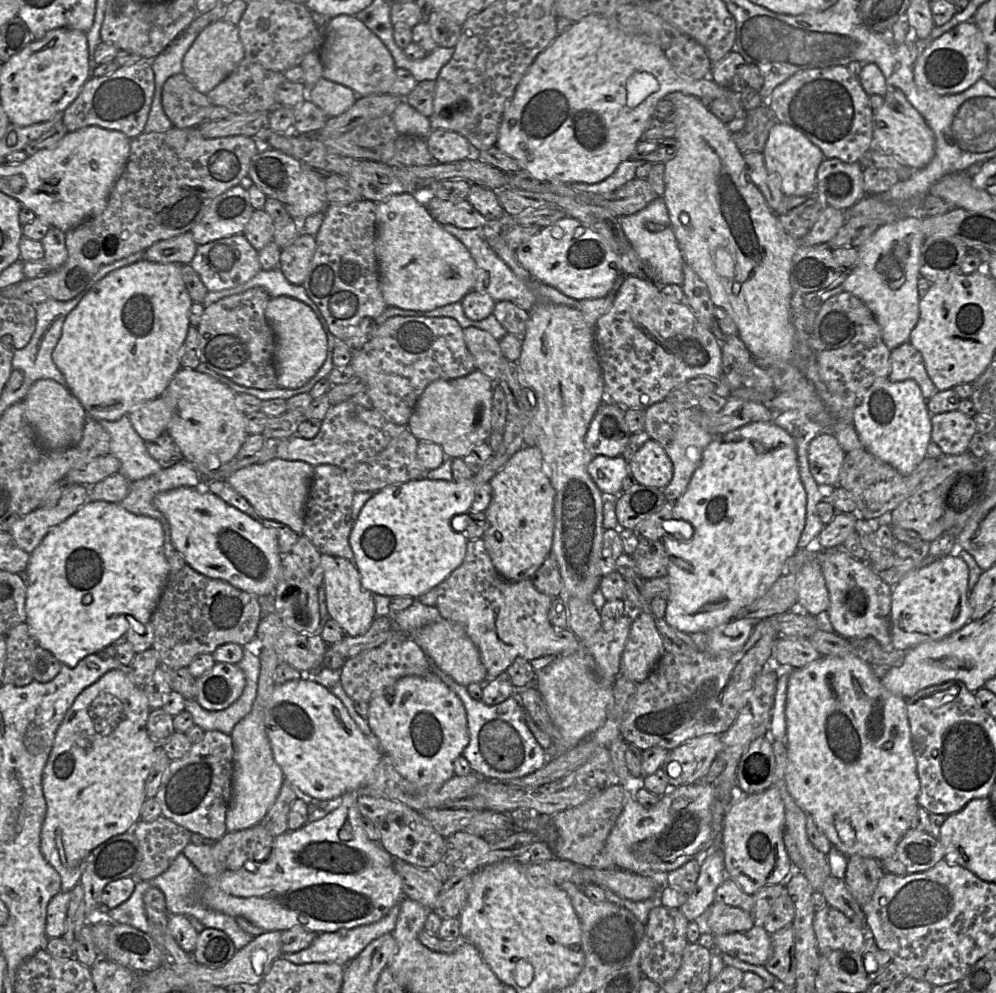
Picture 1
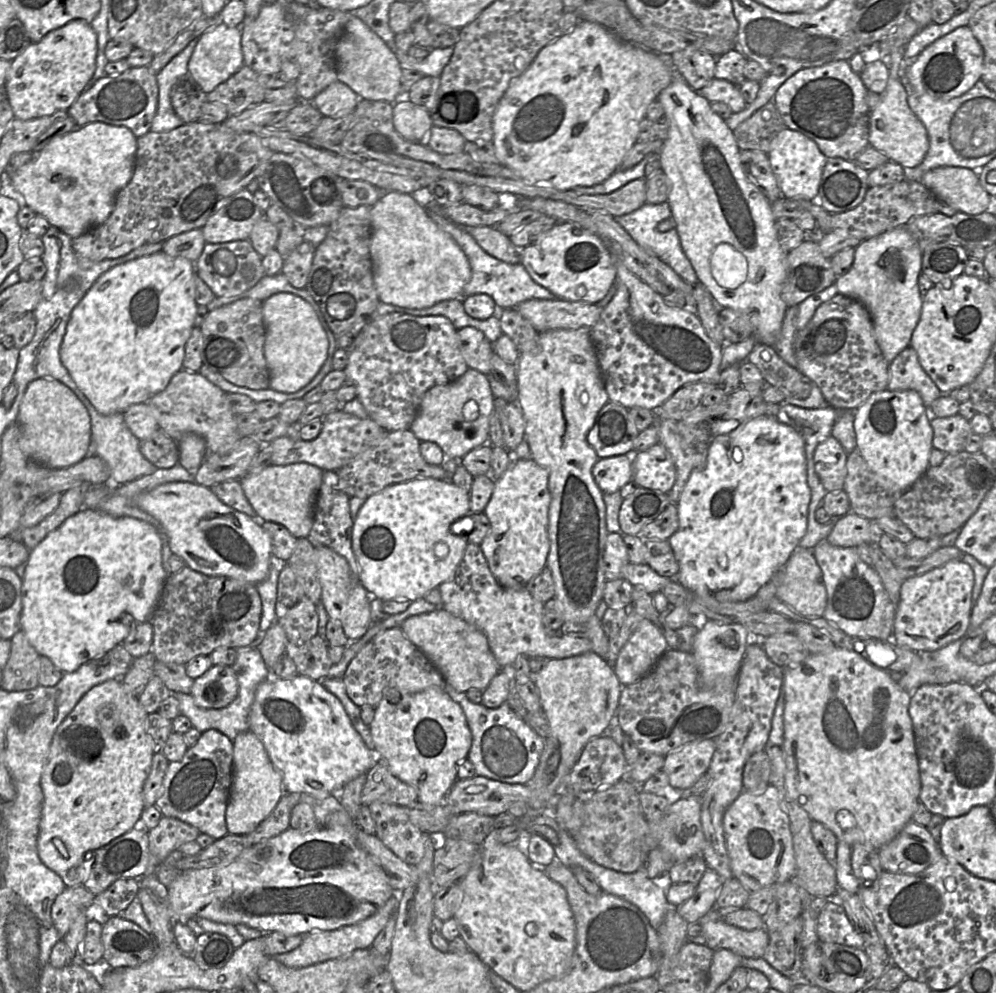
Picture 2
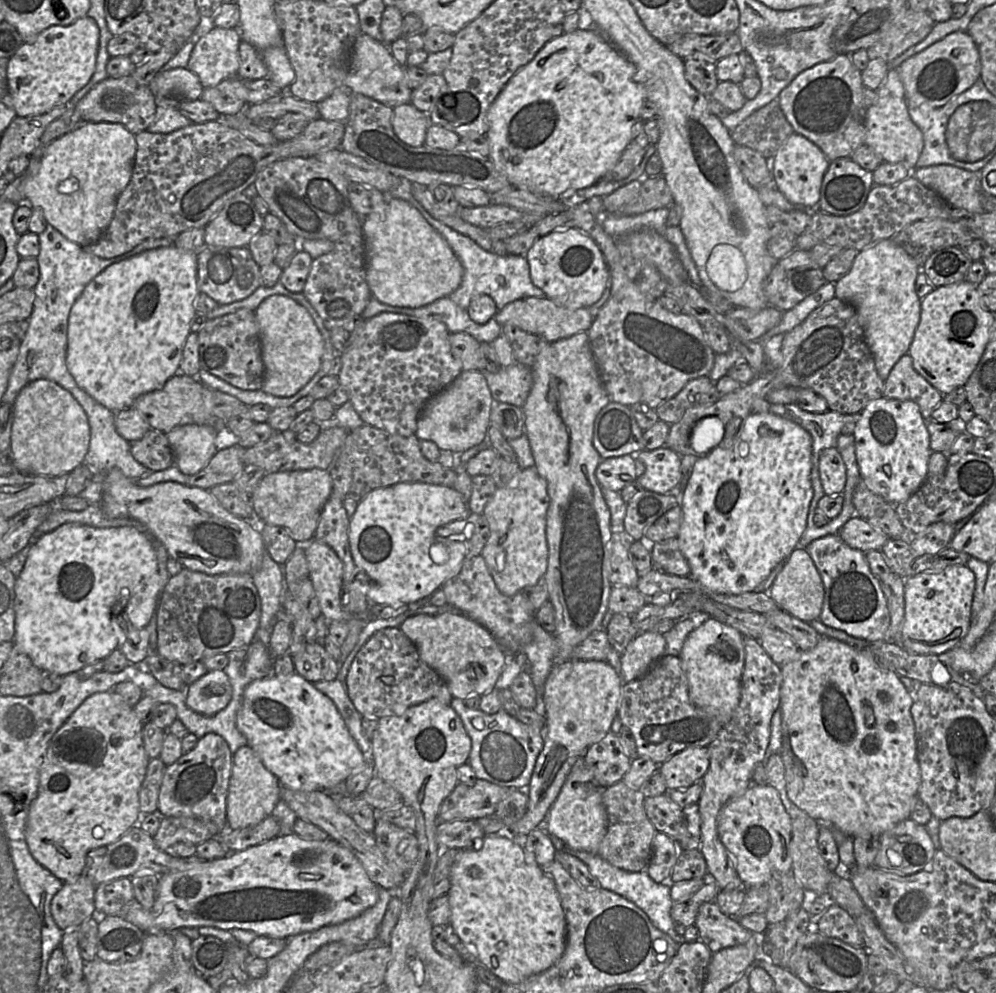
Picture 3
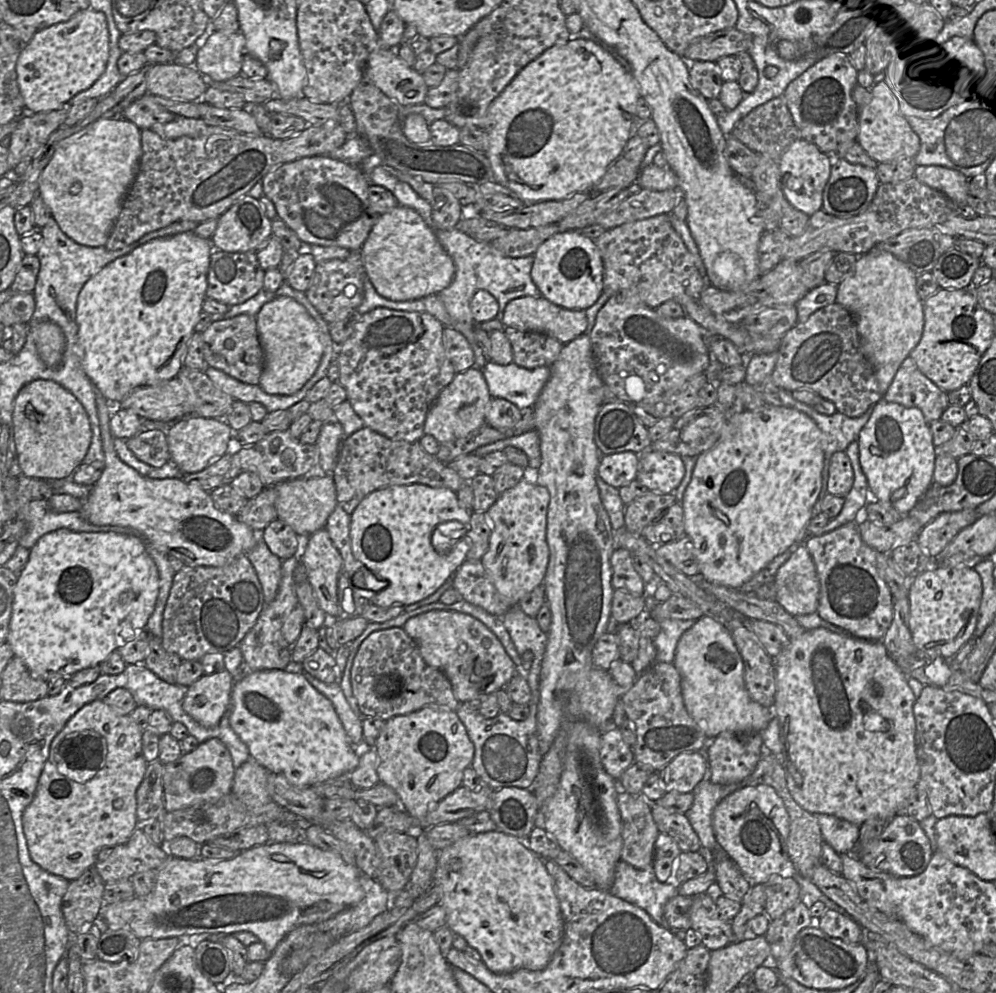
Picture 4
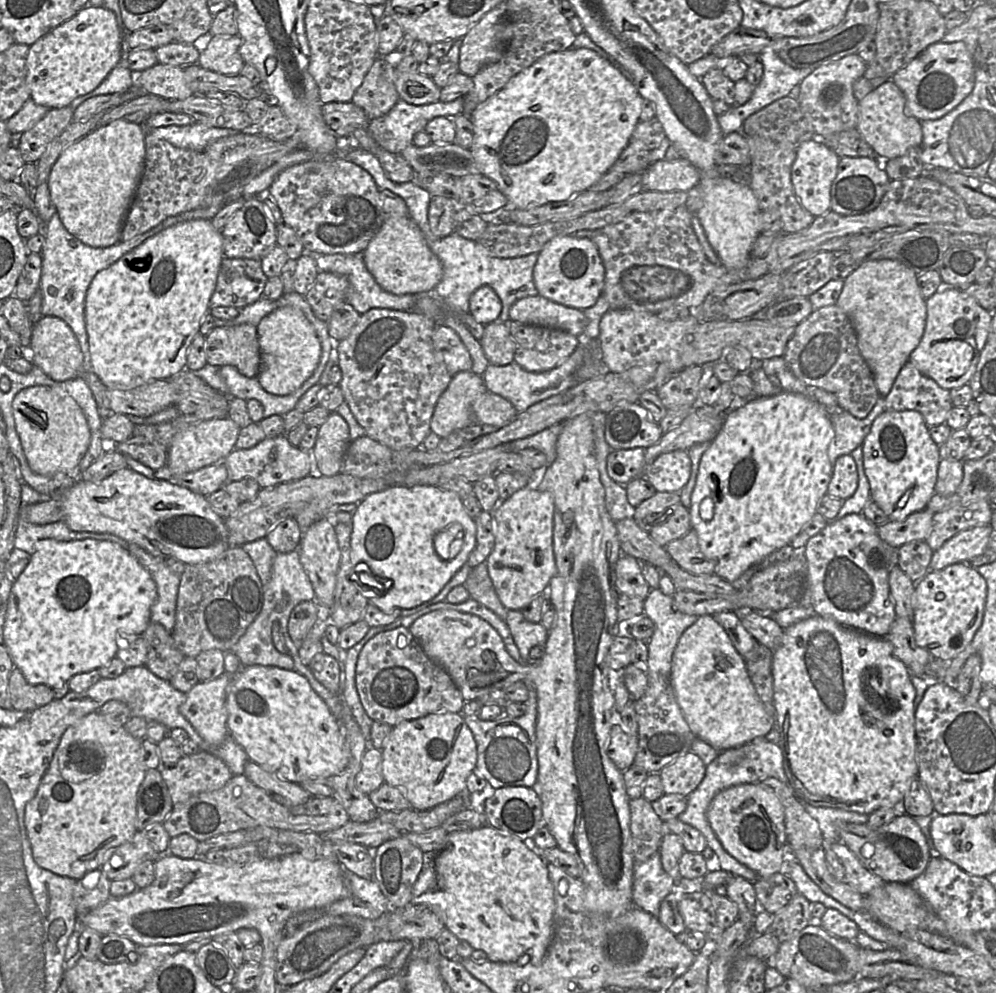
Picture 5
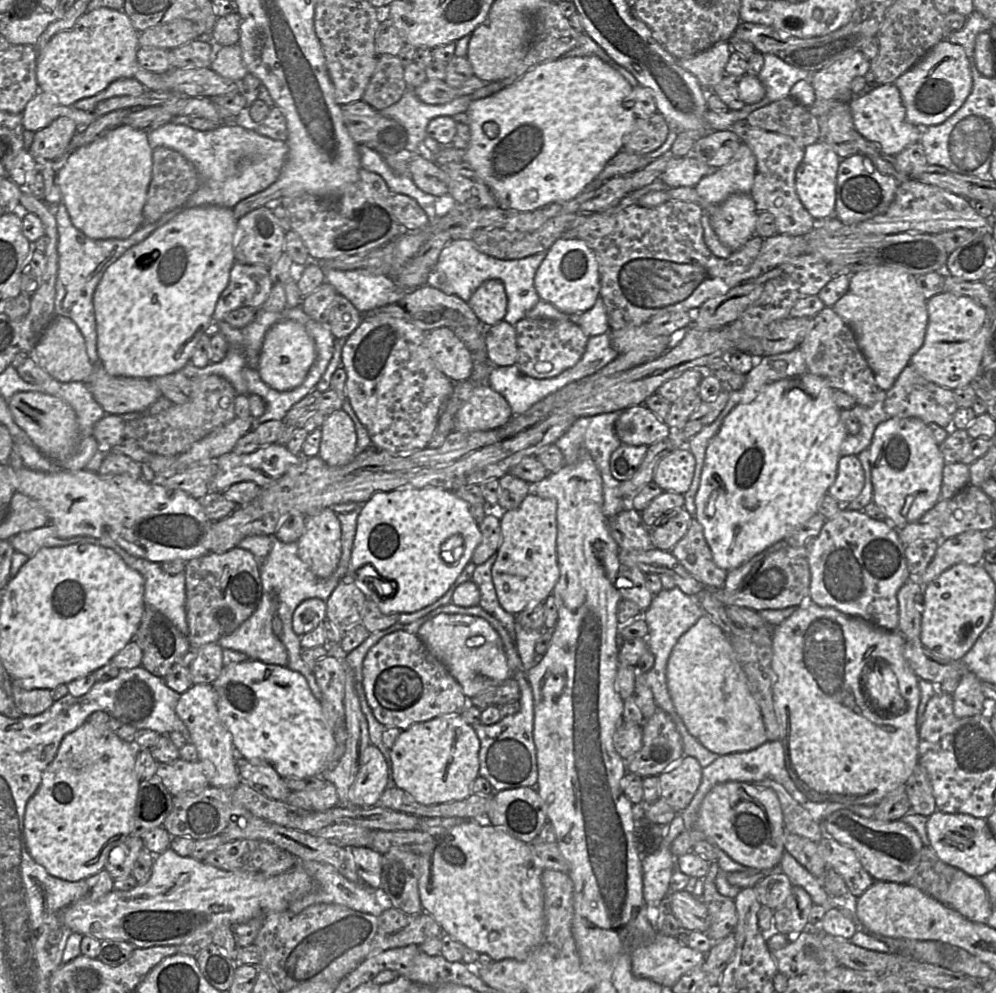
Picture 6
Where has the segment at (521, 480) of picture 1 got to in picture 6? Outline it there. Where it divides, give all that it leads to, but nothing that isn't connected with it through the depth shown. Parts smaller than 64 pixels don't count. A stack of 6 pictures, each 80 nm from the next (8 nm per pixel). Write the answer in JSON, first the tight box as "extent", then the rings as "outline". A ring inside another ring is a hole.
{"extent":[492,493,559,615],"outline":[[[529,493],[514,510],[501,513],[502,543],[492,566],[492,579],[501,606],[518,615],[528,605],[545,602],[559,580],[557,557],[557,502]]]}

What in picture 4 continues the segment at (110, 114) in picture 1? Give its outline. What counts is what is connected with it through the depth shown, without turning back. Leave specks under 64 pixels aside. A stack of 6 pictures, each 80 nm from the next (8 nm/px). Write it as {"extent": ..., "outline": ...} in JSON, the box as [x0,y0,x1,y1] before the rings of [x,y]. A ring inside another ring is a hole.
{"extent":[122,93,177,130],"outline":[[[146,93],[132,102],[122,112],[122,118],[126,119],[141,130],[150,129],[154,124],[164,124],[174,120],[177,114],[163,110],[153,103],[153,97]]]}

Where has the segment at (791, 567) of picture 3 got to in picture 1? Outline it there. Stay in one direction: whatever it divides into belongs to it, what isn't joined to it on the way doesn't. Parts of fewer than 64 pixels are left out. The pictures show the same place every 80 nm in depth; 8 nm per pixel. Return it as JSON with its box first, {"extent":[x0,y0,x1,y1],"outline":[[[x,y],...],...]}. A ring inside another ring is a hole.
{"extent":[797,560,829,616],"outline":[[[818,560],[802,566],[797,577],[797,590],[798,603],[804,606],[808,613],[817,616],[828,611],[829,591]]]}

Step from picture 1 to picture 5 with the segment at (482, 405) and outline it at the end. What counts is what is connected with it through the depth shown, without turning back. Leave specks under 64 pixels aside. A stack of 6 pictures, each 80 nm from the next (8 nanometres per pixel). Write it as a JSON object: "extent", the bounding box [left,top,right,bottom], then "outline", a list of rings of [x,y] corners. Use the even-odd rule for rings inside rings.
{"extent":[430,371,486,439],"outline":[[[473,371],[455,374],[435,405],[430,430],[442,439],[475,423],[473,405],[486,391],[482,376]]]}

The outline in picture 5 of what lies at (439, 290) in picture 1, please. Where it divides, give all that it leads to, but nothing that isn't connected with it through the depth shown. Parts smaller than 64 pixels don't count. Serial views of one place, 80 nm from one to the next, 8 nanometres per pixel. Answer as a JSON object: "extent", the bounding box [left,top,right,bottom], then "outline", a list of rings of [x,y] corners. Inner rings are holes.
{"extent":[362,216,443,295],"outline":[[[387,216],[362,255],[368,271],[378,285],[395,295],[430,292],[443,276],[440,260],[430,249],[418,225],[409,216]]]}

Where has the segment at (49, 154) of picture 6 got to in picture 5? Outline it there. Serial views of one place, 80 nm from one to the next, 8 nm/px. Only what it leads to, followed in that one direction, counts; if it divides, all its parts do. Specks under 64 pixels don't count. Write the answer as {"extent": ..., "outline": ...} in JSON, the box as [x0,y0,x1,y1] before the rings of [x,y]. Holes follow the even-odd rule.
{"extent":[18,106,73,164],"outline":[[[70,106],[50,109],[32,128],[21,133],[18,150],[25,163],[36,164],[49,144],[73,121]]]}

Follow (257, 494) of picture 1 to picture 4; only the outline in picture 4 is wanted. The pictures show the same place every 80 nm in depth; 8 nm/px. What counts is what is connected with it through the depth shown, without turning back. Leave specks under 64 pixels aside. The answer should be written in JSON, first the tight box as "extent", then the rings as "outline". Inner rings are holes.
{"extent":[271,474,339,540],"outline":[[[332,474],[322,477],[300,477],[271,486],[276,490],[277,518],[288,524],[302,540],[324,528],[328,517],[339,504]]]}

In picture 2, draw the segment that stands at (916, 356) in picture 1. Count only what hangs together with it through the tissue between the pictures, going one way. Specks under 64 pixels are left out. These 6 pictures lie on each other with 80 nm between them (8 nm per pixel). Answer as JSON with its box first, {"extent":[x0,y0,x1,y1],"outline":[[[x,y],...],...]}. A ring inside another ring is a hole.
{"extent":[887,346,942,408],"outline":[[[910,346],[902,350],[889,364],[887,389],[915,390],[927,408],[942,395],[921,367],[916,351]]]}

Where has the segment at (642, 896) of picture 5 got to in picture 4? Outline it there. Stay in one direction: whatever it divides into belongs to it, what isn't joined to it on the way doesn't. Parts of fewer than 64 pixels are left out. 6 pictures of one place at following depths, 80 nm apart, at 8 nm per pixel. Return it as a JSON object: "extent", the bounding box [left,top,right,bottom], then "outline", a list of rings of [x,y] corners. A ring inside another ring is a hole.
{"extent":[610,861,677,928],"outline":[[[619,861],[615,868],[615,878],[610,893],[626,900],[643,910],[660,926],[668,928],[664,919],[664,906],[677,895],[674,884],[660,882],[653,865],[638,869]]]}

